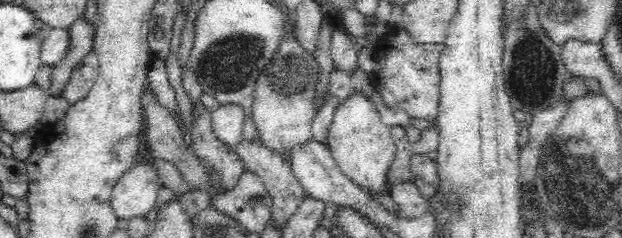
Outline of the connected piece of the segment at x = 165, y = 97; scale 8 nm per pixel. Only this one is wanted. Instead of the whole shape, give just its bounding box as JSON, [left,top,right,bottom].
[146,58,180,118]

